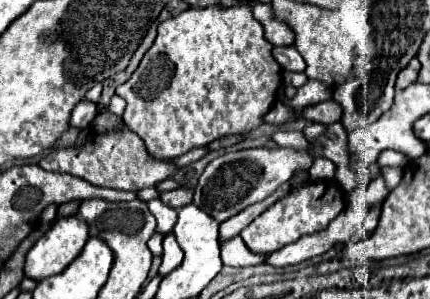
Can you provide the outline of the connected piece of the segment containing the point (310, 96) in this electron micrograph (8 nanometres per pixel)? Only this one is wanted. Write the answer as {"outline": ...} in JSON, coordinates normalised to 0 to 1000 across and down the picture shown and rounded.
{"outline":[[[714,268],[714,281],[691,301],[691,321],[681,334],[663,334],[663,341],[677,348],[686,368],[700,368],[709,355],[723,355],[723,348],[737,348],[737,341],[756,341],[770,321],[774,321],[774,301],[765,301],[765,288],[751,288],[737,268]]]}

